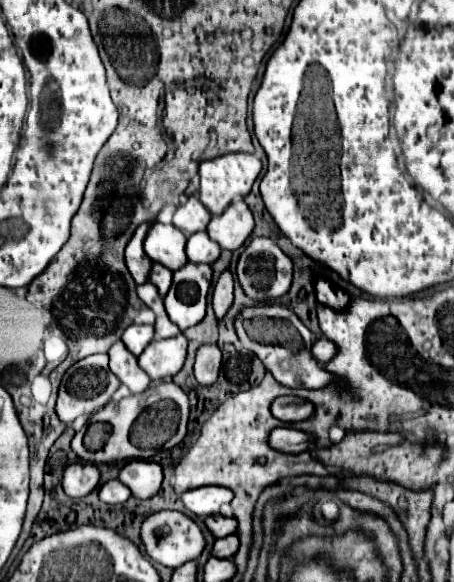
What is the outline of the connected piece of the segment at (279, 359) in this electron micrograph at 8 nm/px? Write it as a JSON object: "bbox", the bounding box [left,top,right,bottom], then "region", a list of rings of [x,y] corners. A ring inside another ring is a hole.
{"bbox":[234,302,334,390],"region":[[[258,302],[254,306],[244,306],[236,314],[234,326],[236,326],[240,344],[262,360],[264,368],[276,378],[276,382],[288,388],[316,390],[316,388],[324,388],[328,382],[334,380],[312,358],[310,354],[312,332],[300,322],[300,318],[290,308],[278,302]]]}

